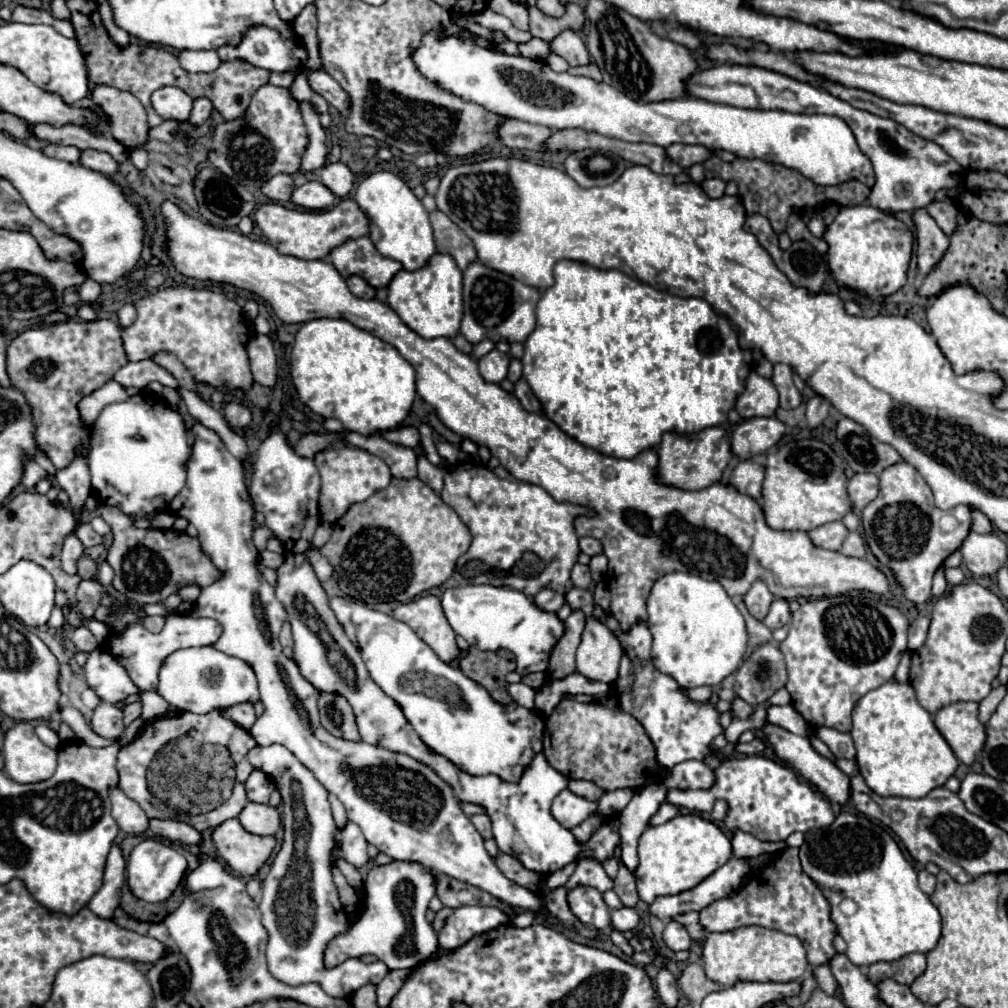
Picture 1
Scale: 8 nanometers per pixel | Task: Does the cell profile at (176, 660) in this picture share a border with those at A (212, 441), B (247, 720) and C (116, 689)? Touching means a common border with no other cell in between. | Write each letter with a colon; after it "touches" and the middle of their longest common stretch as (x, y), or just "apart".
A: touches (245, 663)
B: touches (238, 703)
C: apart

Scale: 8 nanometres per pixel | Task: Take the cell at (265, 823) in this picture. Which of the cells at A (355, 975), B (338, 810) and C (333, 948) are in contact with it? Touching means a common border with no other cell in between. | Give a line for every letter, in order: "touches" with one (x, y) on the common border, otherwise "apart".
A: touches (280, 816)
B: apart
C: apart

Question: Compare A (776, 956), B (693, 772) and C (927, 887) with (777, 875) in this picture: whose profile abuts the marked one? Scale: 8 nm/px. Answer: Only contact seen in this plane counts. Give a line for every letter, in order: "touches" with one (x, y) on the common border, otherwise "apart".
A: touches (771, 929)
B: apart
C: apart

